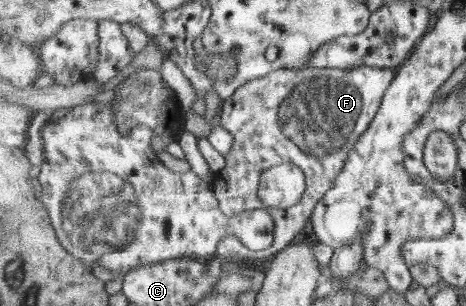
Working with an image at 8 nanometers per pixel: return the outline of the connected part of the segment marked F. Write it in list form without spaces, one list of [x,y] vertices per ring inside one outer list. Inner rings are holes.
[[[358,66],[352,69],[280,69],[264,78],[246,83],[238,88],[228,100],[222,101],[216,123],[234,135],[233,149],[226,155],[226,167],[219,173],[225,182],[218,182],[220,190],[220,206],[224,214],[232,217],[241,215],[245,211],[266,209],[274,219],[275,238],[273,246],[264,251],[253,251],[235,236],[224,238],[218,246],[217,257],[221,260],[240,262],[245,259],[273,258],[293,245],[296,236],[304,230],[306,222],[312,218],[314,209],[325,195],[334,187],[338,176],[343,172],[349,154],[353,152],[358,139],[370,128],[372,121],[381,109],[386,91],[396,76],[395,69],[378,68],[376,66]],[[291,163],[302,169],[307,179],[307,190],[300,203],[290,209],[271,209],[260,199],[262,174],[277,165]]]

